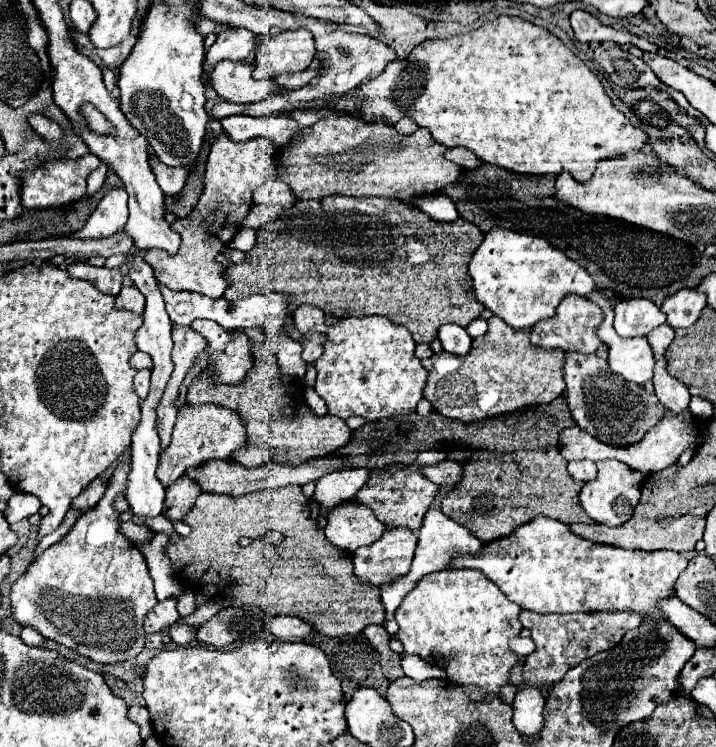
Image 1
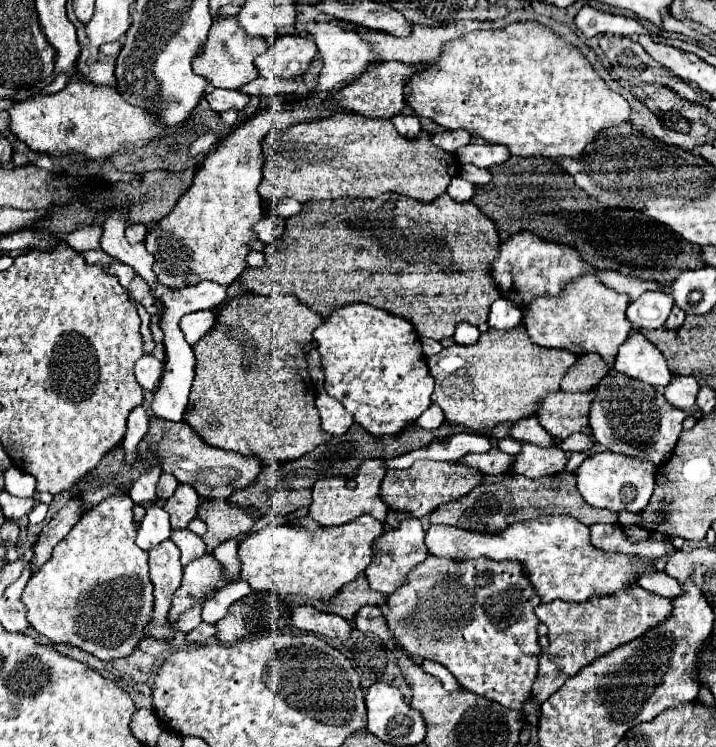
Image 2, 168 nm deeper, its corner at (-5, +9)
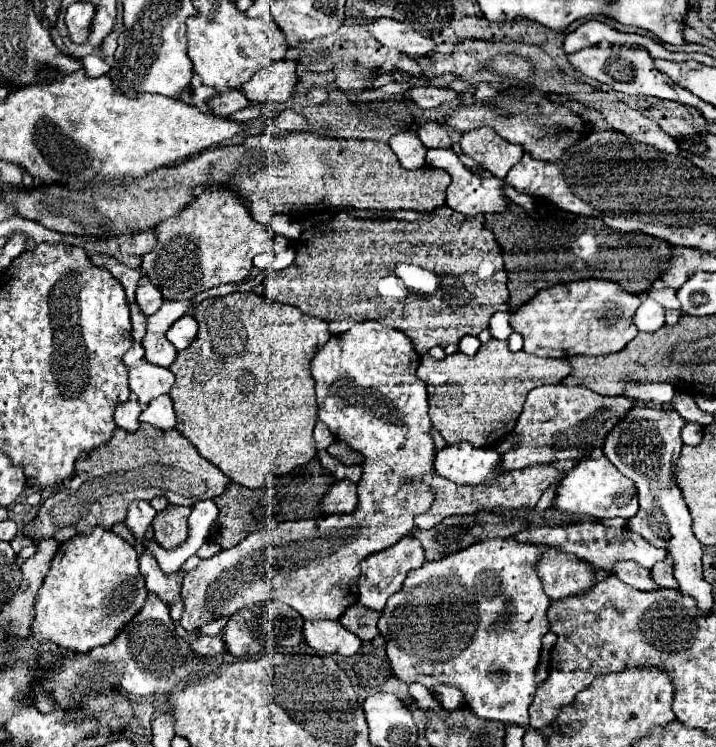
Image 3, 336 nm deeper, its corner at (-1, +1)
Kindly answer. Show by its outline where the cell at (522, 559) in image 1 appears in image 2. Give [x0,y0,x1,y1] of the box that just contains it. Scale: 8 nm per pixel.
[426,515,658,603]

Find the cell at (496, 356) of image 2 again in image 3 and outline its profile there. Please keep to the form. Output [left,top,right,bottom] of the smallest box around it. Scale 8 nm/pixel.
[416,339,572,447]

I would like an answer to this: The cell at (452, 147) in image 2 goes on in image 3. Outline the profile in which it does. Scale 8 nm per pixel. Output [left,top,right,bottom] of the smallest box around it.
[418,121,450,149]

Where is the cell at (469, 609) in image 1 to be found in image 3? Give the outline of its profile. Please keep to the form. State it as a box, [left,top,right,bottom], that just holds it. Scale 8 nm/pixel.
[378,539,550,729]

